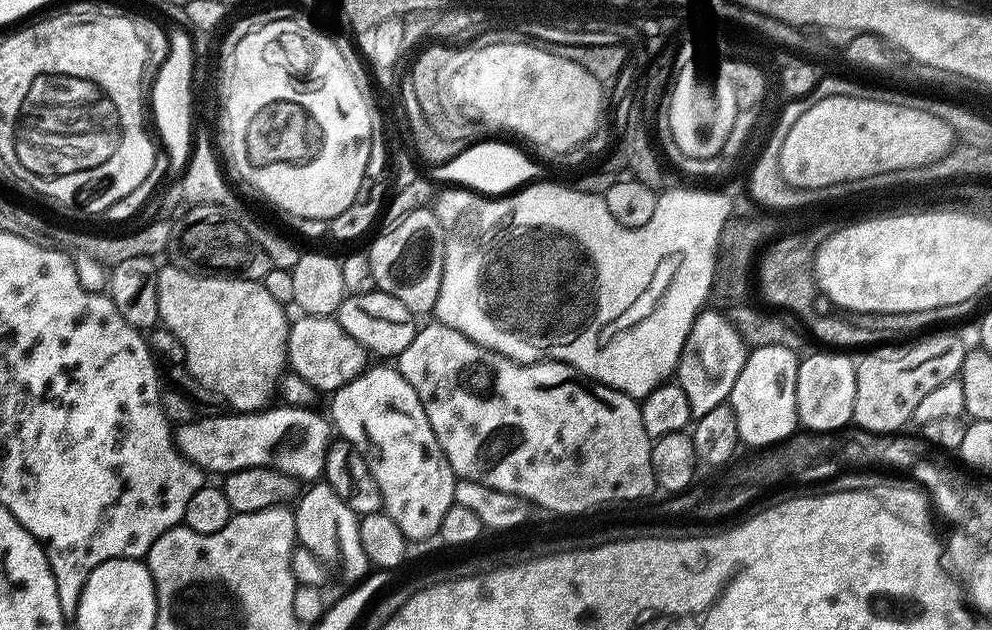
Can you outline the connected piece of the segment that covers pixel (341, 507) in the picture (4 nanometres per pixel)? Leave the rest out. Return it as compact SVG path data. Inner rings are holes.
M316 482L309 488L312 489L304 497L299 497L300 505L295 505L294 508L297 541L327 565L337 564L344 571L346 579L359 581L362 576L360 564L367 565L368 559L362 550L359 535L354 531L358 524L356 513L350 510L350 506L346 506L342 498L338 498L338 494L334 494L327 482Z

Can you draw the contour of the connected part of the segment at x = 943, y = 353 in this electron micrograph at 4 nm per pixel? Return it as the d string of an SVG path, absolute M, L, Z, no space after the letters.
M948 330L933 331L931 334L928 334L933 334L933 336L925 335L923 338L920 338L925 338L925 340L920 340L917 342L917 344L908 344L905 346L905 348L898 349L897 352L868 352L864 357L861 358L861 360L858 360L858 363L856 364L856 397L854 398L854 410L852 411L852 419L857 429L865 432L874 432L877 434L896 434L896 431L898 431L904 423L908 424L909 421L911 421L912 415L914 414L915 410L918 409L918 404L922 402L922 400L926 398L931 391L936 390L946 383L946 381L955 380L961 375L966 359L966 351L964 352L964 340L960 336L955 336L955 334L952 332L944 331Z

